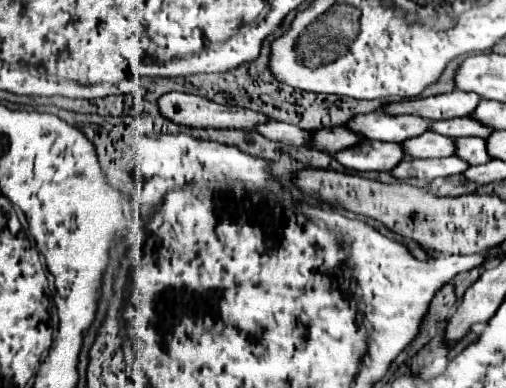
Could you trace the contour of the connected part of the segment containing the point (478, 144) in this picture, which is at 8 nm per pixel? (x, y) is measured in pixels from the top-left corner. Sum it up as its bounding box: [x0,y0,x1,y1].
[456,138,490,166]

